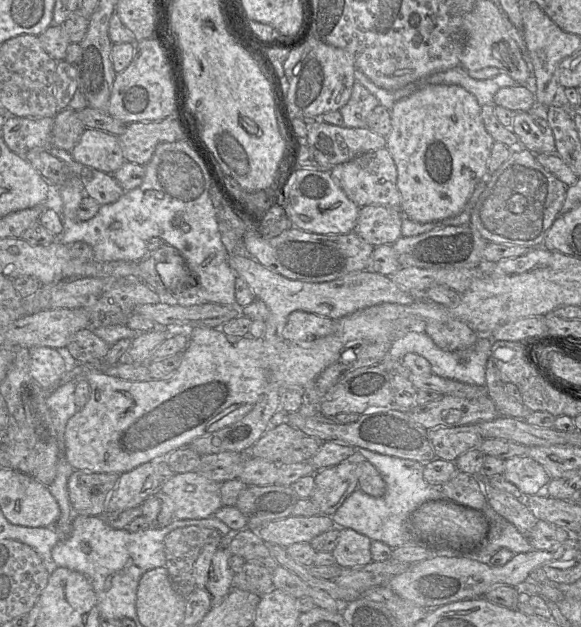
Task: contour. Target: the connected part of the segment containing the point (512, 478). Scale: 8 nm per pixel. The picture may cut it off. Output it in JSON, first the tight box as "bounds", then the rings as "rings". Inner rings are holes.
{"bounds":[503,455,551,497],"rings":[[[525,455],[514,456],[504,461],[505,468],[503,474],[505,478],[518,487],[523,494],[523,497],[536,494],[543,495],[543,489],[547,486],[551,479],[546,469],[540,463]]]}

